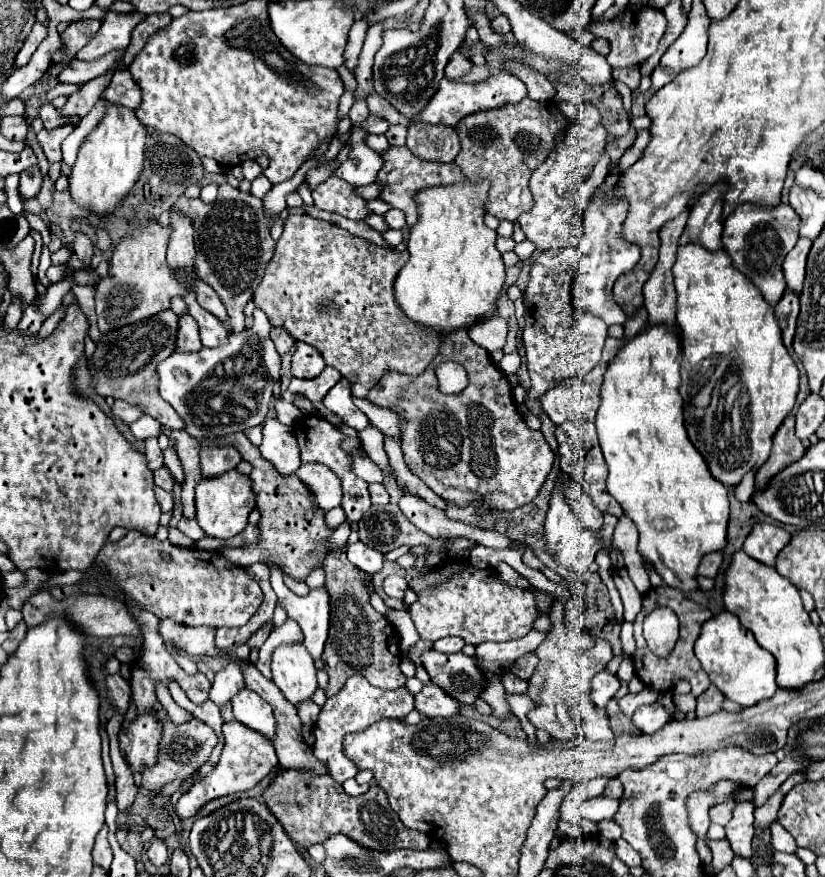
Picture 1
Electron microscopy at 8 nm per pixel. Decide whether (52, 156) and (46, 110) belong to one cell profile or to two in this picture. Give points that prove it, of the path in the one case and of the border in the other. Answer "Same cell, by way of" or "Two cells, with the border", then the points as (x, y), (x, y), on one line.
Two cells, with the border (44, 128), (51, 130), (68, 124), (73, 124), (76, 126)

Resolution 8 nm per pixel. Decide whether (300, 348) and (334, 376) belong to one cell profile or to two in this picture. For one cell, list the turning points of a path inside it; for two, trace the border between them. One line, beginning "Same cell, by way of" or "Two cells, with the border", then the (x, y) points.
Two cells, with the border (293, 377), (301, 379), (314, 379), (315, 377), (317, 377), (317, 375), (320, 375), (323, 372), (323, 369), (325, 369), (326, 366)

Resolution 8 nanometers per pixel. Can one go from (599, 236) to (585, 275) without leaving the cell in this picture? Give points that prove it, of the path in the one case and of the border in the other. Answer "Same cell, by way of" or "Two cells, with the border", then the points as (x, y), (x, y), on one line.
Same cell, by way of (593, 272), (588, 278)

